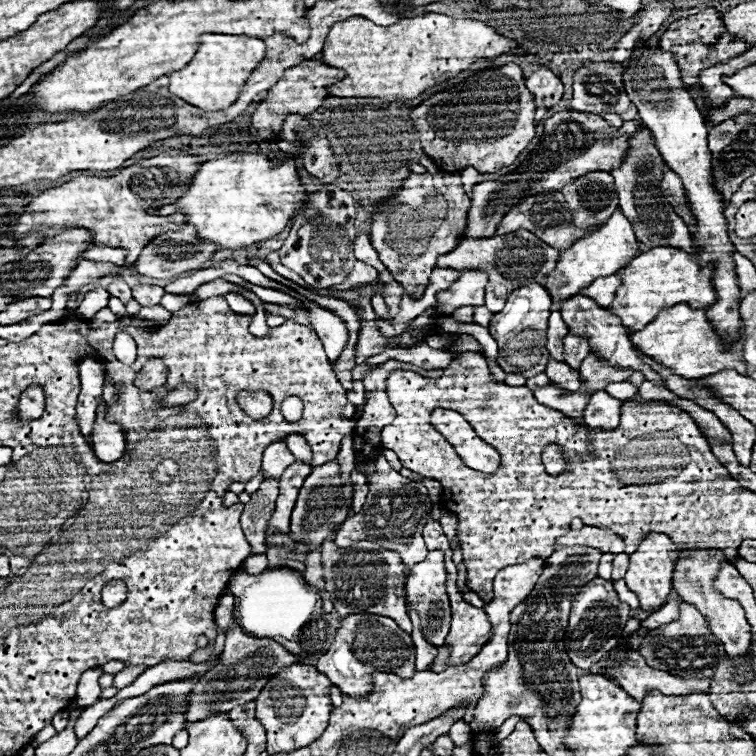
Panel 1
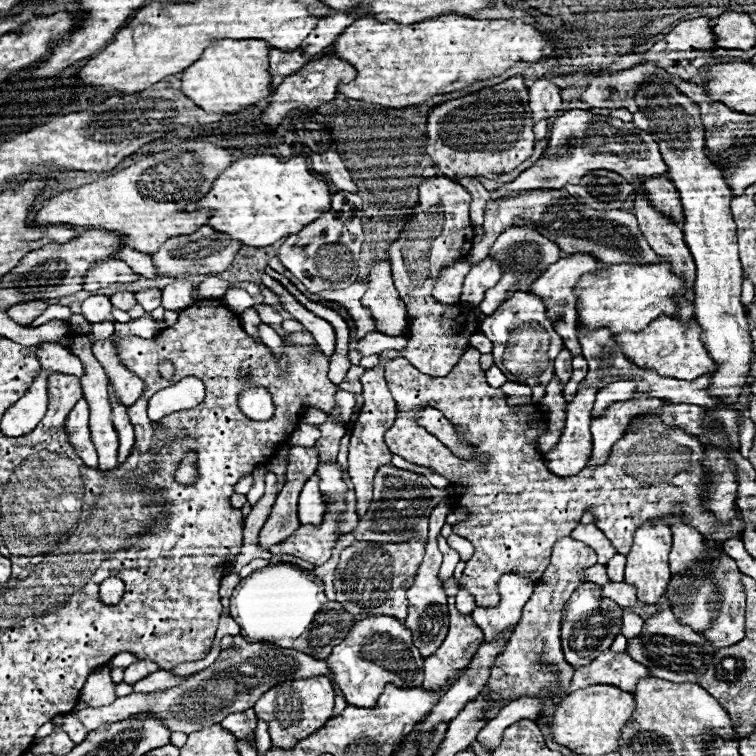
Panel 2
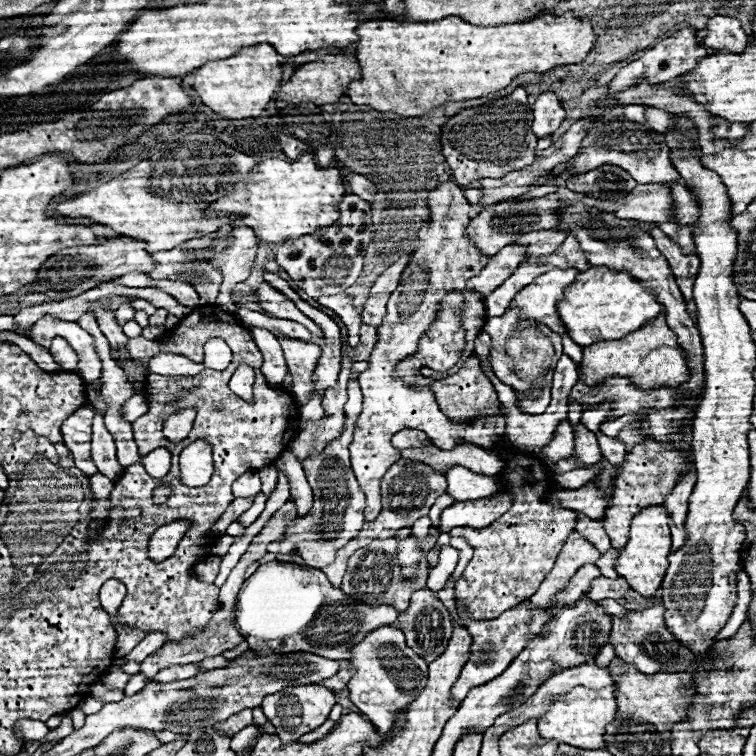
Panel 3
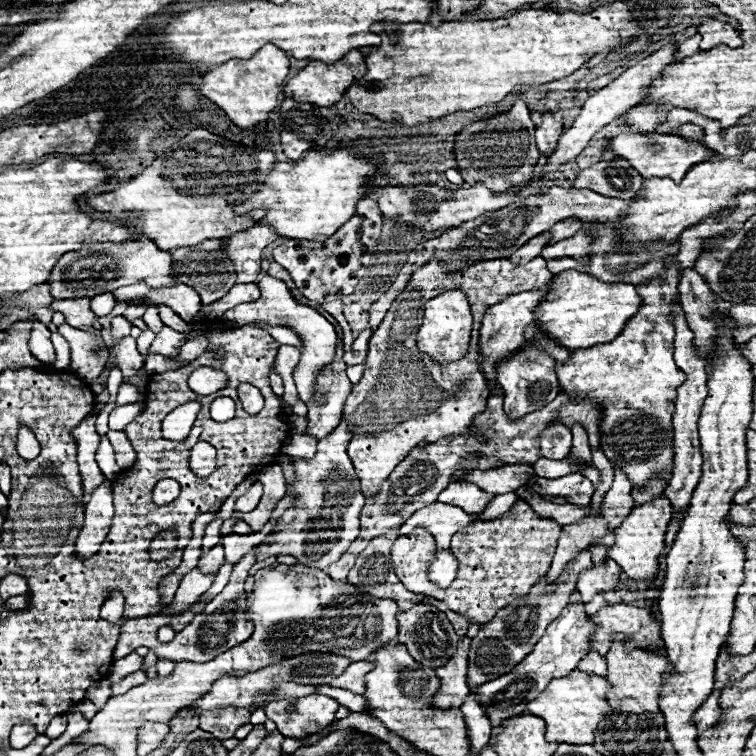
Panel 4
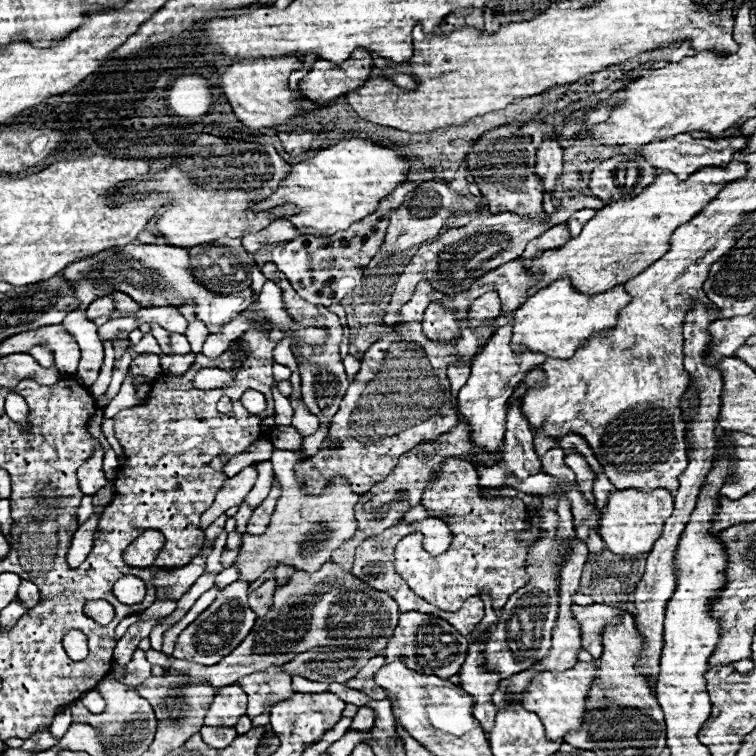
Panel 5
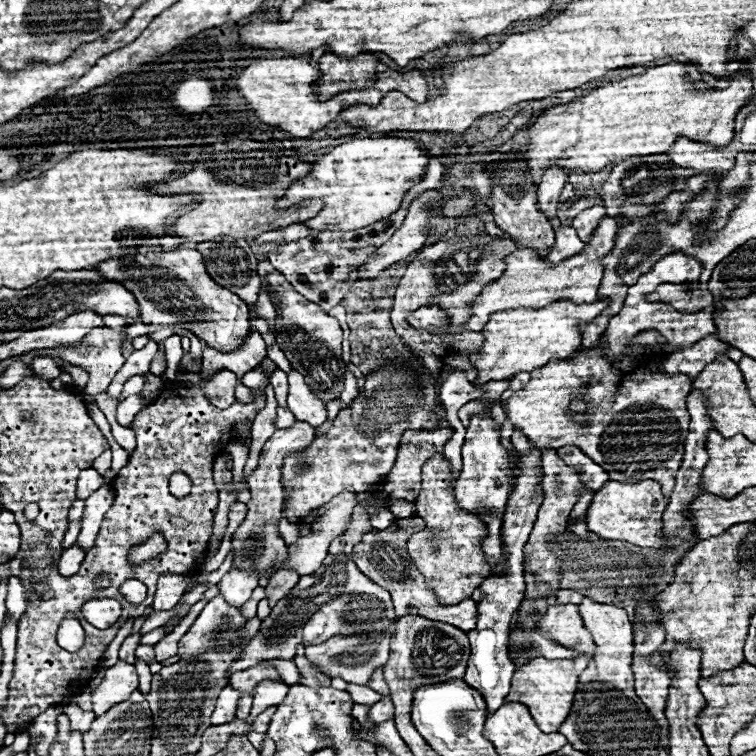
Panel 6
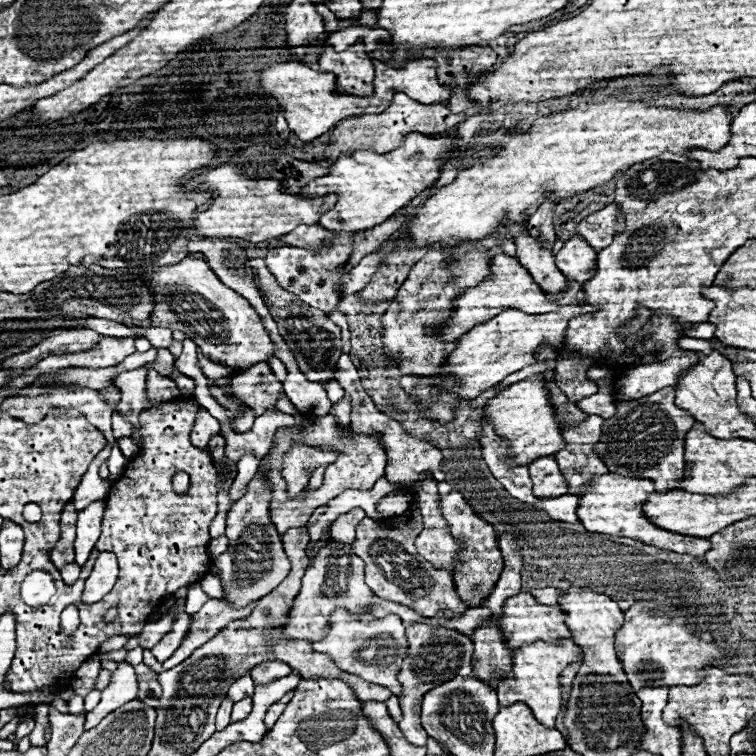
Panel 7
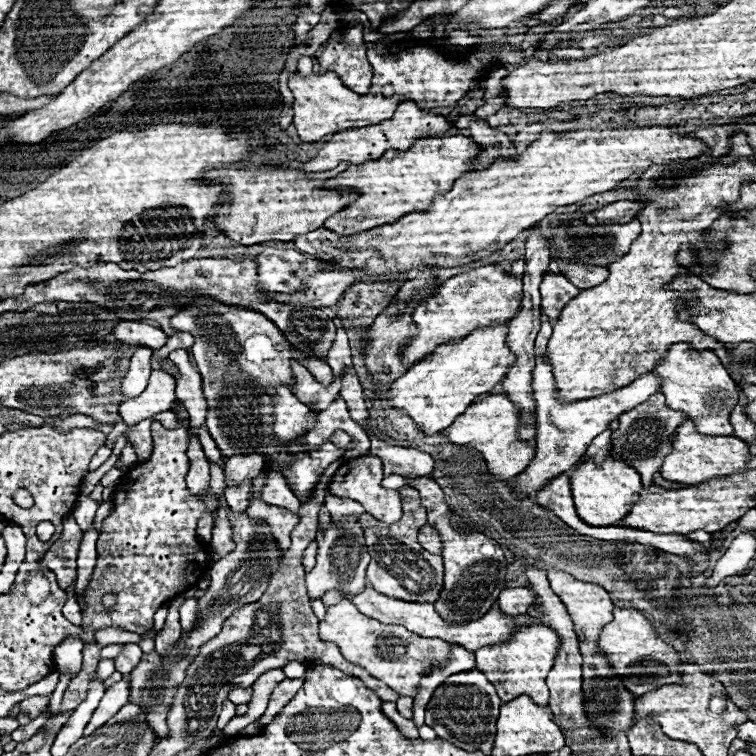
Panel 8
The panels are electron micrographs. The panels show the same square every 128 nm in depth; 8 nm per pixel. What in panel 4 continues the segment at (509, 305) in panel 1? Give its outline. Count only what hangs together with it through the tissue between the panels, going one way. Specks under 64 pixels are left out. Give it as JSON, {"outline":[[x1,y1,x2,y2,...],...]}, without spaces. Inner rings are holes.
{"outline":[[528,344,528,348,518,350,516,354,508,356,496,364,496,378,502,384,504,394,506,394,504,406,508,410,508,416,512,416,512,418,526,416,534,410,544,408,558,396,560,386,558,386,556,374,554,374,554,364,556,364,556,360,548,352,544,352,532,344]]}

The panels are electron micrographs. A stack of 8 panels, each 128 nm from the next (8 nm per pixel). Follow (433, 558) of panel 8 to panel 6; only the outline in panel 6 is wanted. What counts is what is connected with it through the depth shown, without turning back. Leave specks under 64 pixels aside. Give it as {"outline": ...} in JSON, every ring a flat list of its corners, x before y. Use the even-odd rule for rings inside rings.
{"outline":[[410,516,410,518,400,518,394,520,394,524,386,530,372,530,366,532,362,536,362,542,354,546,354,554,352,560,356,562,356,566,360,568,362,574,366,574,372,582,380,584,384,590,390,592,392,600,394,600,394,608,398,616,408,616,408,612,418,614,418,616,428,616,428,620,444,620,464,632,470,632,472,628,476,628,476,620,478,620,478,604,471,598,448,608,438,604,436,596,432,594,432,590,428,590,428,586,424,584,424,578,418,576,414,564,408,560,408,552,406,552,406,542,408,538,426,528,426,522,418,516]]}

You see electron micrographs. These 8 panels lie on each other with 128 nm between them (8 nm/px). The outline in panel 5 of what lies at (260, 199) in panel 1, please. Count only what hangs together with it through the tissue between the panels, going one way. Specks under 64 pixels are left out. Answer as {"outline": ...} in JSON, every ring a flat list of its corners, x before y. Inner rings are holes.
{"outline":[[340,140,338,144,320,150,314,158,292,164,292,170,280,180,276,192,252,210,262,212,280,204,296,204,300,214,286,216,284,220,292,222,300,234,330,236,348,228,352,222,362,220,368,212,374,212,376,204,406,180,410,166,412,162,394,154,394,150,378,146,370,140]]}

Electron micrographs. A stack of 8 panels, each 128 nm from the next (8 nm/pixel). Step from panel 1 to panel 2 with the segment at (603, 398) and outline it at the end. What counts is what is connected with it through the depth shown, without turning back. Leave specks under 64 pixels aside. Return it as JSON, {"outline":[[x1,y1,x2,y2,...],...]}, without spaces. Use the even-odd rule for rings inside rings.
{"outline":[[638,394,636,398,630,398,624,402,614,402,612,406,606,408,604,414,594,416,592,424,590,424,590,430,592,430,590,464,604,464,612,444,624,434,628,422,634,416,648,412,648,410,664,408,664,406,668,406,668,402,664,402,662,398]]}

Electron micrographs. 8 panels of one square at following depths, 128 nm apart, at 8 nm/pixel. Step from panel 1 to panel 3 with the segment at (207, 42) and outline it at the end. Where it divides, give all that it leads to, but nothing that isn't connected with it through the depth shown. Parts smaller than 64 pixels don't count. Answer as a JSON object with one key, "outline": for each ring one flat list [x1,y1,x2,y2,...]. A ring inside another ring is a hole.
{"outline":[[256,44,240,48,230,58,206,62,204,66,200,66,194,72,192,88,196,90,200,100,222,118,242,120,260,116,266,104,274,100,280,80,282,80,282,64,278,62,278,52,270,44]]}

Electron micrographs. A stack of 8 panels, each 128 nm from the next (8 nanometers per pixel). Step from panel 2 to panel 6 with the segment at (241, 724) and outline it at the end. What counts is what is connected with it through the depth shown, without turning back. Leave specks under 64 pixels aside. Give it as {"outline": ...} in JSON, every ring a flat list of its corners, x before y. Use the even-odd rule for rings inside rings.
{"outline":[[230,684,222,688,220,696,218,696,218,702,216,702,216,710,212,714,212,724,218,726,218,724,226,724,230,720,236,718,236,708,238,708,238,700,240,700,242,692,240,690,234,690]]}

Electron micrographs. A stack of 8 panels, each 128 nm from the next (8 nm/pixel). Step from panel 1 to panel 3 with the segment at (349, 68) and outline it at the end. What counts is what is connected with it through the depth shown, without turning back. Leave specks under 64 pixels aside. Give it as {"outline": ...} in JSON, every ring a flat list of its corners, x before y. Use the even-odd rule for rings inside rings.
{"outline":[[446,16,436,22,396,22,396,20,368,20,356,28,360,36,354,44,354,56,362,68,362,80,348,86,348,96,354,104,370,106,378,112,396,112,398,116,420,116,432,112,436,106,454,100,480,98,484,94,502,90,514,76,524,72,546,72,564,64,578,64,596,42,588,18,540,16,528,22,480,26,470,24,458,16]]}

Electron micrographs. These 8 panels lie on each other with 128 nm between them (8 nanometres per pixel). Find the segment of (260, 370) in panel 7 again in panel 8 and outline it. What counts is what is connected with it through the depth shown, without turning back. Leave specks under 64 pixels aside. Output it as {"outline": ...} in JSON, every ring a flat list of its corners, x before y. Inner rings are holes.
{"outline":[[276,386,276,394,272,396,272,402,274,402,274,412,272,412,274,424,272,426,274,426,274,436,278,440,278,448,280,448,280,444,290,442,290,438,302,436,302,434,310,432,312,426,316,426,316,414,306,410,306,404,300,404,288,386],[364,454,358,458,352,458,346,462,346,466,340,466,336,470,336,474,332,476,330,482,330,494,334,496,344,496,344,498,352,498,356,502,360,502,368,514,372,514,376,520,382,522,396,522,402,516,402,498,398,492,394,490,386,490,380,486,384,474,382,474,382,462,378,456,372,454],[264,468,256,480,252,482,254,486,254,494,252,494,252,502,250,506,246,508,248,516,252,518,262,518,262,520,268,520,270,528,272,528,272,534,276,536,276,542,280,544,280,550,288,549,290,546,290,532,298,526,300,522,300,516,298,514,292,514,290,510,284,510,284,508,278,508,278,506,272,506,272,504,264,504,262,498,260,498,260,492,262,488,266,486,266,478,268,478,268,470]]}

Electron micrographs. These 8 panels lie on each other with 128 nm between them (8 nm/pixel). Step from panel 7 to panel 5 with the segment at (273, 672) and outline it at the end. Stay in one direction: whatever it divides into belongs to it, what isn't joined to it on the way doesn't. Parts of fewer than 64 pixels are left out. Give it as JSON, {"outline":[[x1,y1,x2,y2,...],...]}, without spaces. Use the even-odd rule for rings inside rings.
{"outline":[[292,676,292,686,296,692,324,692,328,690,329,685,322,682,312,682,302,676]]}

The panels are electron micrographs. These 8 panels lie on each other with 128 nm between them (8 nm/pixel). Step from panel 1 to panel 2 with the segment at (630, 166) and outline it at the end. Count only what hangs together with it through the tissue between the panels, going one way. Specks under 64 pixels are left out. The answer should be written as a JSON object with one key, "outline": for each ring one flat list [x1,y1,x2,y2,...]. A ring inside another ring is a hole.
{"outline":[[644,178,638,182,632,182,632,180,628,182,636,186,632,212,638,218,640,232,646,236,650,248,658,256,668,256,668,260,672,260,674,272,680,272,680,276,688,276,688,288,692,288,696,268,694,268,692,254,688,252,688,246,684,244,684,234,680,224,672,222,668,216,664,216,650,204,648,196,642,190]]}

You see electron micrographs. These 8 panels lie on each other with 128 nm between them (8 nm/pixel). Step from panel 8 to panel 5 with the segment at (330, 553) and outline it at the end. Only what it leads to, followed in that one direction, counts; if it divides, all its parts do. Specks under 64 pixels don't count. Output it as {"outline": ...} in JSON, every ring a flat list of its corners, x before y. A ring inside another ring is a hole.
{"outline":[[334,562,324,564,316,572,296,570,284,586,274,588,272,606,256,620,248,638,234,648,220,664,200,666,188,660,174,660,166,674,206,680,214,690,236,684,240,676,260,672,270,666,282,666,292,660,292,652,300,654,318,646,346,646,368,652,382,652,398,624,398,604,384,592,368,588,350,572,344,572]]}

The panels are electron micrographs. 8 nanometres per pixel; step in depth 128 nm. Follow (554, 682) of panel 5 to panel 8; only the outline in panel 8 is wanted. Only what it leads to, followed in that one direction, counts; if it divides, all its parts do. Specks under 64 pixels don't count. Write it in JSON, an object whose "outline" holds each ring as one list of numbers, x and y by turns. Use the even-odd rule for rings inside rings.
{"outline":[[520,628,512,636,510,644,485,646,475,652,476,668,484,673,492,684,496,684,502,702,510,702,522,694,530,696,538,706,548,706,548,686,546,676,554,666,556,654,560,650,560,636,548,628]]}

